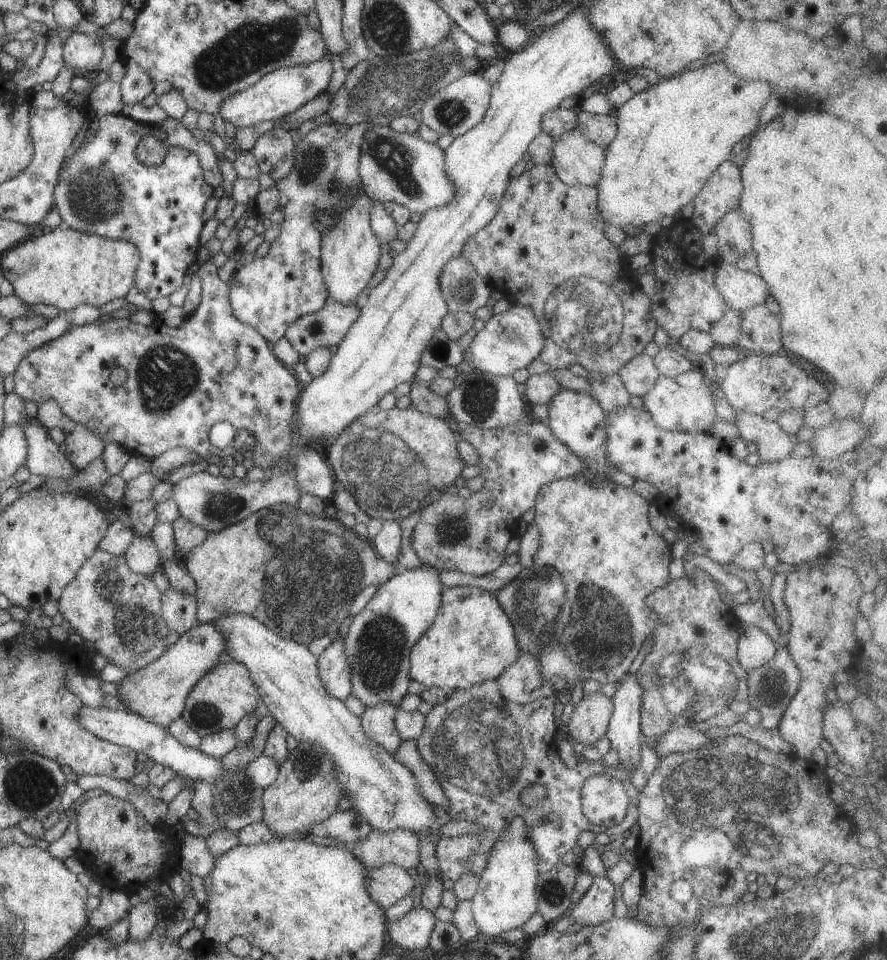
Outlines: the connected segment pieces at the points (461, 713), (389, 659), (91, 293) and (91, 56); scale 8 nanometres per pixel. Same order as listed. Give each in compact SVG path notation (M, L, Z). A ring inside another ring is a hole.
M492 679L465 689L449 691L445 701L433 706L425 716L422 734L416 740L423 760L430 765L437 780L444 786L452 784L466 790L446 796L451 819L470 821L481 829L461 837L439 837L435 855L442 881L455 882L463 872L480 876L495 840L516 817L523 818L527 824L541 873L554 868L564 853L572 851L584 830L596 835L604 832L610 837L618 837L628 832L639 819L639 792L632 785L631 774L624 765L608 768L602 763L603 760L587 754L586 762L568 768L562 759L554 756L555 737L561 724L560 709L570 699L570 693L554 692L550 697L518 704L506 700L497 688L498 684L497 679ZM608 772L625 784L629 805L625 817L617 825L604 828L592 824L583 813L581 788L592 775ZM534 783L545 786L547 795L540 804L527 807L521 803L520 793ZM454 800L458 800L458 804L454 804Z
M430 565L400 569L378 587L368 604L354 616L344 639L345 653L351 664L351 694L366 706L381 702L400 706L410 684L413 646L434 622L444 588Z
M62 225L55 229L44 229L10 248L1 256L1 271L3 277L12 284L14 295L23 303L50 304L59 311L69 311L78 305L99 308L110 300L124 298L135 284L140 259L138 247L130 241L107 239Z
M74 31L63 43L63 59L76 74L97 69L102 58L100 38Z

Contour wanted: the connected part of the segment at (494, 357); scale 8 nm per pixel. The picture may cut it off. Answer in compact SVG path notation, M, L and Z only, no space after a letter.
M512 305L509 310L493 315L485 322L484 329L477 332L470 347L463 351L466 366L496 376L512 375L515 370L526 368L545 347L545 334L539 320L540 318L535 316L531 308L520 305Z

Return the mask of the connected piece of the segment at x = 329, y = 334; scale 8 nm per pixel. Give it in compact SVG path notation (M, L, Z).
M334 300L313 313L301 316L285 332L292 346L304 356L320 347L338 346L361 313L361 304L344 304Z

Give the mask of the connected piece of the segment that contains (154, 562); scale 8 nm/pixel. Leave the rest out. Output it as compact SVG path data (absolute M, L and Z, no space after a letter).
M136 534L124 556L135 573L152 575L162 564L160 549L151 535Z

